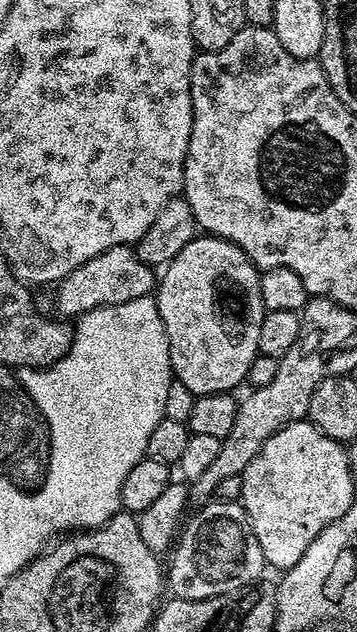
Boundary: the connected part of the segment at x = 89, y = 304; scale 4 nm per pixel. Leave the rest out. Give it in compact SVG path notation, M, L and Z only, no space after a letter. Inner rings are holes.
M117 245L80 267L76 267L67 277L62 278L58 289L58 309L63 318L74 319L83 313L92 311L100 305L119 305L132 299L149 297L156 289L155 270L138 258L131 246Z

